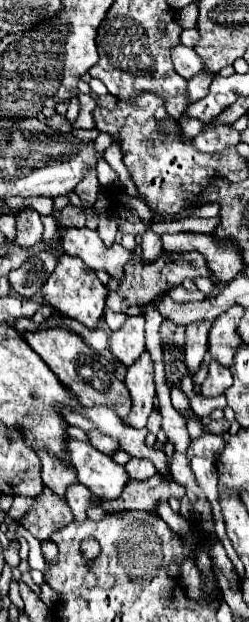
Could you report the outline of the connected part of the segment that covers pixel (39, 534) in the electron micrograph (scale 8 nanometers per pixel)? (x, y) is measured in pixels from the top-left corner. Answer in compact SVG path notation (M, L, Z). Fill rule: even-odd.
M44 488L44 492L36 496L36 506L22 518L22 526L38 540L48 540L72 520L74 516L68 502L60 496L54 496L50 488Z

